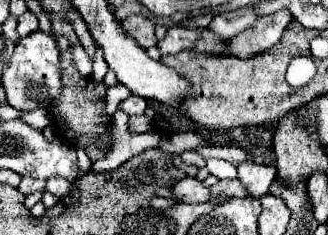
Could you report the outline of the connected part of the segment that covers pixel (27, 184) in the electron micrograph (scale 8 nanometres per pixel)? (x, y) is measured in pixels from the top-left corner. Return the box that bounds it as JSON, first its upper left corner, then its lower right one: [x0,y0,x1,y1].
[17,178,45,194]

